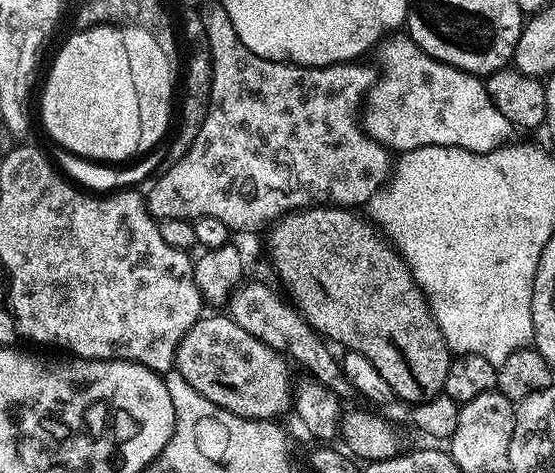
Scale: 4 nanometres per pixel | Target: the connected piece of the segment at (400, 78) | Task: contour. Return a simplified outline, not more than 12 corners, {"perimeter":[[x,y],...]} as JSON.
{"perimeter":[[406,34],[378,45],[361,127],[402,154],[491,152],[513,125],[480,77]]}

